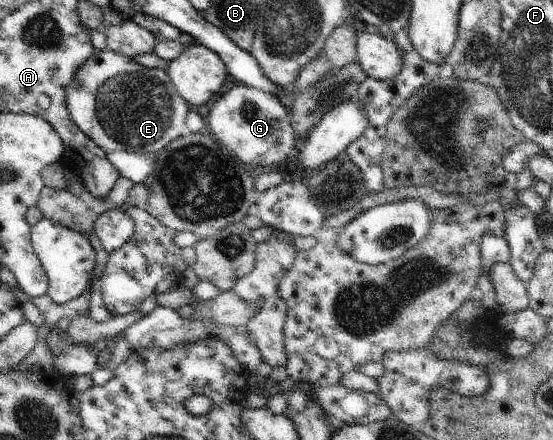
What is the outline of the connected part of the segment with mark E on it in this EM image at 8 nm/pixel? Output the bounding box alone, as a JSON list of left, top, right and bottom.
[66,48,191,153]

